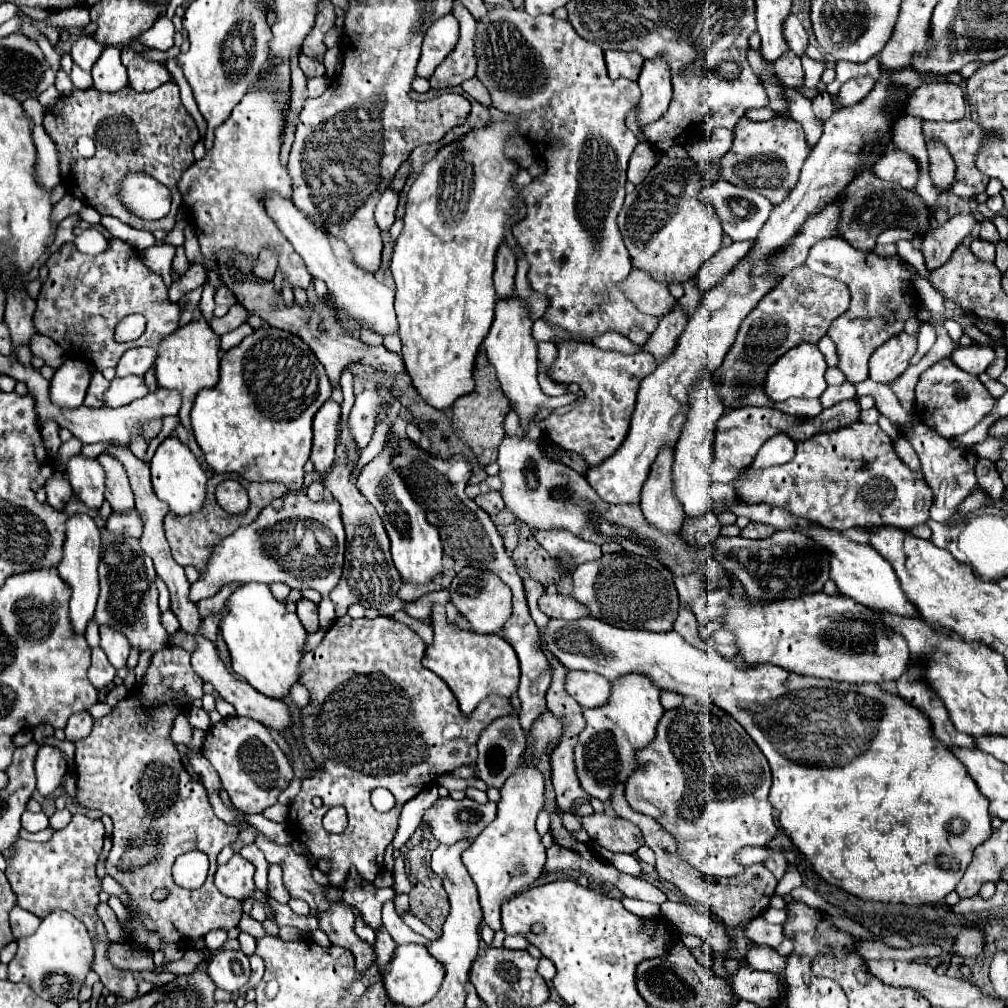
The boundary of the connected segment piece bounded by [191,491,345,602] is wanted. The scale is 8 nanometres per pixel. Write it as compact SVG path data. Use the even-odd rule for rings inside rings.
M290 491L279 498L275 506L265 506L255 522L249 526L237 528L231 536L221 540L205 566L205 570L199 572L199 580L191 584L191 598L193 602L199 602L203 598L215 596L223 586L227 584L247 584L247 582L263 582L263 584L275 584L283 582L293 590L307 590L313 588L321 592L321 596L327 596L341 578L343 568L343 554L345 554L345 530L341 526L339 506L335 500L331 502L313 502L301 492ZM291 522L291 550L285 560L277 554L273 532L287 528ZM269 526L275 526L269 530ZM309 540L313 544L309 544Z

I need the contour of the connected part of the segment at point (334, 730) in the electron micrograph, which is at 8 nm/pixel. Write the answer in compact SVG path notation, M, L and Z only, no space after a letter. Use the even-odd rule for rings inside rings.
M343 616L331 624L321 644L301 658L299 682L311 694L311 702L301 708L301 732L303 744L313 762L319 764L319 770L315 776L301 782L301 792L289 806L287 828L295 840L303 840L317 862L325 860L329 864L325 874L329 884L335 888L345 886L351 868L355 868L365 882L373 882L383 872L383 852L395 836L401 806L431 786L441 774L449 774L459 766L475 764L475 744L481 730L485 730L495 718L509 716L513 712L511 702L489 698L489 702L481 702L469 718L463 718L449 686L421 664L423 654L423 640L401 622L383 616L373 620ZM379 786L391 790L395 796L395 806L383 814L369 802L369 792ZM313 796L323 800L321 808L313 808ZM333 806L343 806L347 810L349 826L341 834L329 834L321 826L323 814Z

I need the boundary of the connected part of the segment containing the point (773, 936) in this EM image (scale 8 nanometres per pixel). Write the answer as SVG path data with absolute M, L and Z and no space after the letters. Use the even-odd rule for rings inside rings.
M753 918L753 922L749 922L749 926L745 928L745 934L755 942L755 944L767 944L773 950L777 950L777 946L783 940L783 926L775 926L765 922L763 918Z

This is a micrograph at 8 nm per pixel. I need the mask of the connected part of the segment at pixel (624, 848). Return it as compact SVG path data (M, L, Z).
M591 814L585 816L581 824L589 832L589 836L597 840L597 844L611 852L633 854L639 846L645 844L641 830L629 820L609 818L607 814Z

